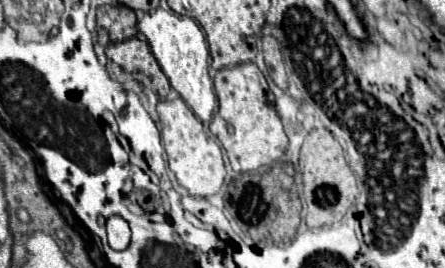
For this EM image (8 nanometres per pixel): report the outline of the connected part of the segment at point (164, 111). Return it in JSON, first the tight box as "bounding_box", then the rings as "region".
{"bounding_box":[157,97,225,197],"region":[[[179,97],[173,101],[159,101],[157,115],[161,121],[161,143],[167,151],[169,169],[175,173],[177,183],[195,197],[209,197],[217,193],[225,179],[225,163],[221,157],[221,147],[213,139],[213,135],[205,133],[201,121]]]}

